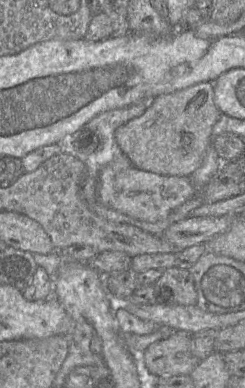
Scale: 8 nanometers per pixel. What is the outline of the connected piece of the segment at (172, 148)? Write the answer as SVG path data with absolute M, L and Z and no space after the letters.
M201 82L152 99L142 115L116 129L115 139L133 166L163 175L189 176L202 164L206 149L212 143L213 126L220 115L221 111L214 102L213 82Z

